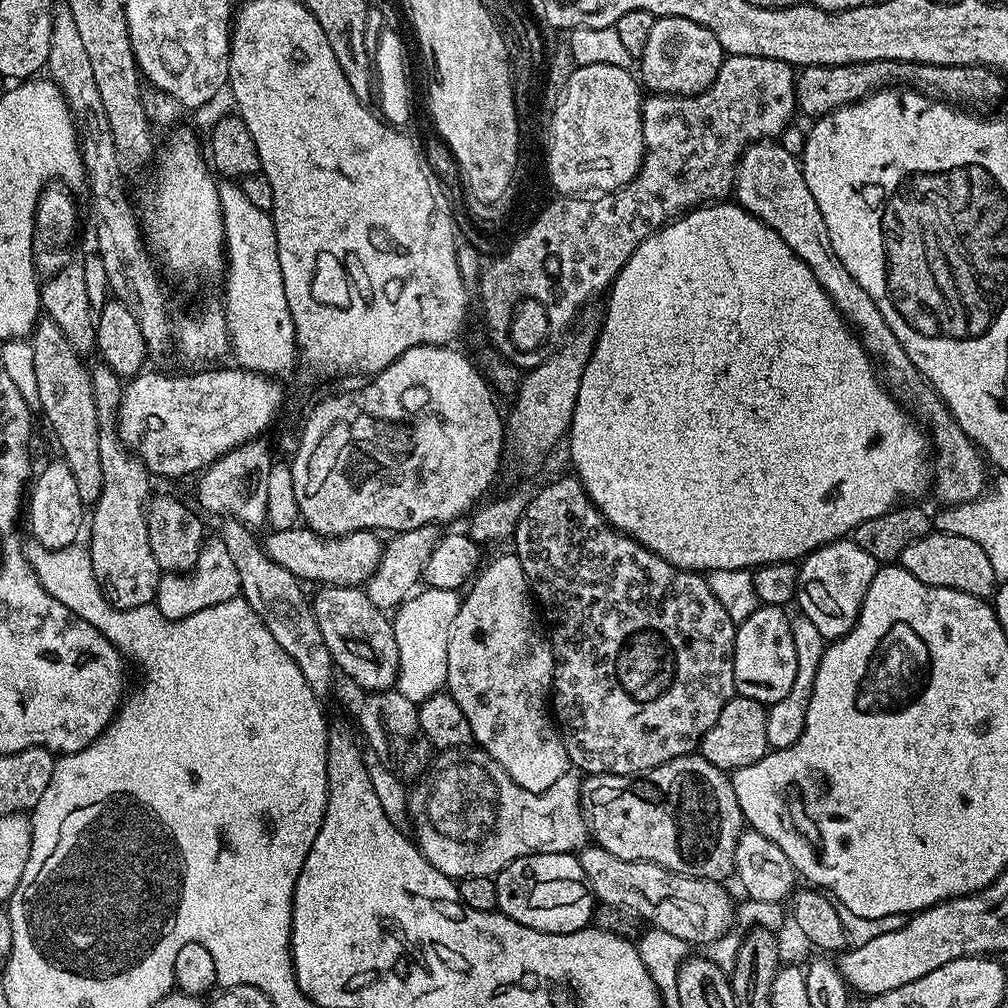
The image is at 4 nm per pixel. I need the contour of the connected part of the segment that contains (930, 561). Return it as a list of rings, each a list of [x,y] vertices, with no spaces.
[[[933,530],[928,535],[918,538],[918,542],[910,542],[910,546],[902,550],[898,564],[910,574],[914,574],[918,582],[958,590],[971,596],[988,598],[998,587],[994,566],[990,566],[990,558],[986,558],[986,550],[982,550],[978,542],[970,542],[970,538],[958,538],[958,534]]]

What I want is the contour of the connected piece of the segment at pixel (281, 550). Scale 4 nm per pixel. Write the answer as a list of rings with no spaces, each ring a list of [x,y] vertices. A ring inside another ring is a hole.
[[[307,526],[277,528],[269,533],[269,536],[265,535],[262,540],[265,552],[274,563],[285,567],[300,582],[318,580],[319,585],[334,584],[359,588],[367,585],[378,566],[380,555],[384,553],[381,533],[376,530],[351,532],[348,536],[331,538],[316,535]]]

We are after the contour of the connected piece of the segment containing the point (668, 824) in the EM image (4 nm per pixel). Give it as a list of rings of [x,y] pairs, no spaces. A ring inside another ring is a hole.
[[[689,754],[679,756],[673,760],[667,760],[664,764],[652,768],[643,774],[633,774],[630,776],[610,776],[607,774],[592,774],[583,781],[582,803],[584,814],[588,821],[591,835],[596,836],[595,843],[599,847],[605,848],[610,854],[614,854],[623,860],[648,860],[652,864],[661,864],[663,868],[669,868],[672,872],[681,872],[683,876],[697,876],[707,880],[727,881],[727,876],[733,875],[736,866],[736,847],[741,832],[745,831],[746,821],[744,813],[740,811],[740,803],[732,789],[732,781],[721,769],[715,768],[710,762],[706,762],[699,754]]]

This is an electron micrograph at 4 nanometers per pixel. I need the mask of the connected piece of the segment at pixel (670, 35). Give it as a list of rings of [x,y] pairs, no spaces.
[[[662,17],[654,22],[646,50],[642,50],[638,58],[638,76],[649,93],[696,96],[699,92],[708,91],[714,78],[718,78],[718,70],[724,65],[725,59],[721,42],[706,26],[687,18]]]

